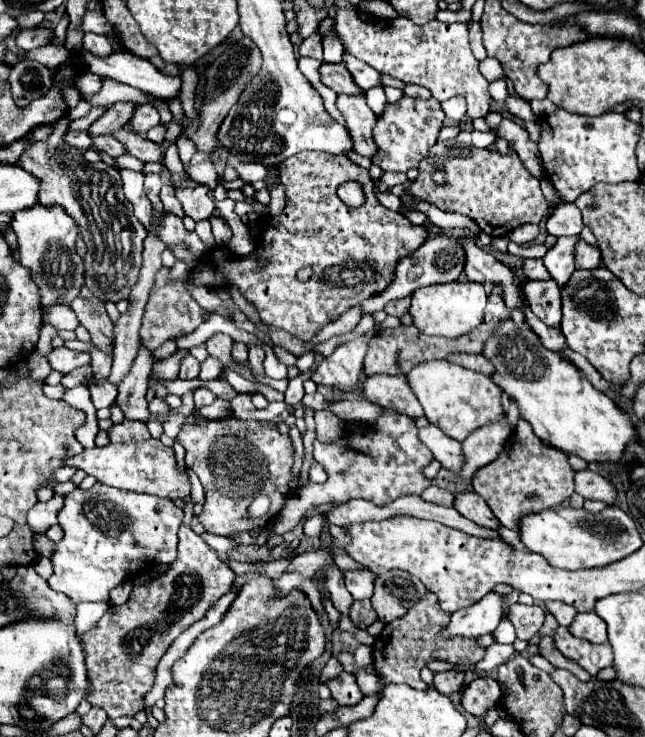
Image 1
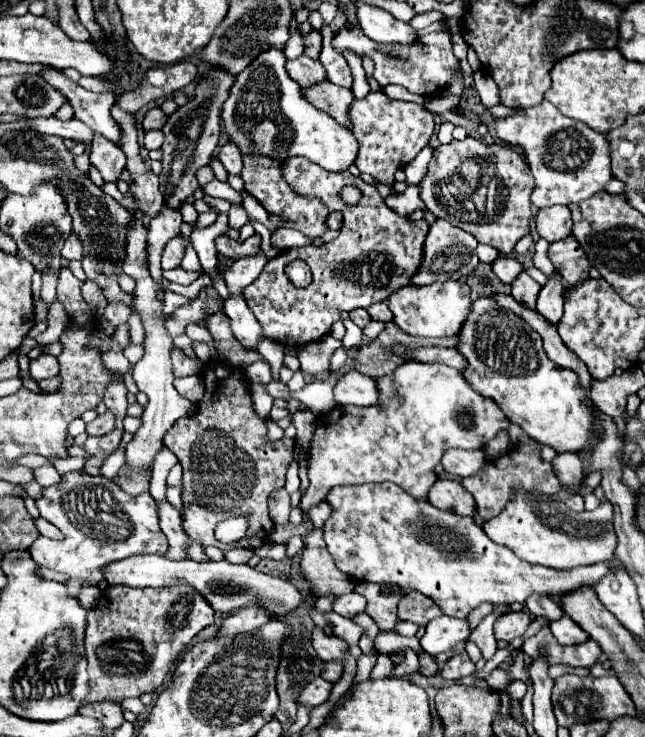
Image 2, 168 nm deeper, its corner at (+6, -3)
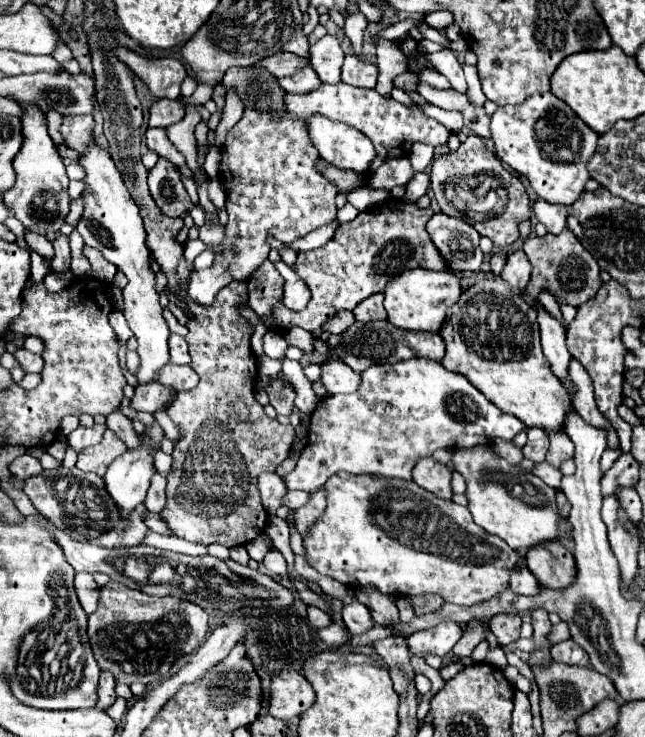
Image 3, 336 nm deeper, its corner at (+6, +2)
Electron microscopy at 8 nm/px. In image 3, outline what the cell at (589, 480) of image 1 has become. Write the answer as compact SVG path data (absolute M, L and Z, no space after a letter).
M548 433L548 439L550 439L550 447L548 447L546 461L550 465L560 467L562 461L574 455L574 443L566 437L566 433Z

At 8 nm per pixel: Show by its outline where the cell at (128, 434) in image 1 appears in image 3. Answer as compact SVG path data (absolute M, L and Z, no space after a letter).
M106 429L104 437L98 445L94 445L94 447L86 449L84 453L80 453L76 467L82 469L82 471L92 471L92 473L102 477L106 473L108 465L116 457L120 457L124 451L126 451L126 445L110 429Z

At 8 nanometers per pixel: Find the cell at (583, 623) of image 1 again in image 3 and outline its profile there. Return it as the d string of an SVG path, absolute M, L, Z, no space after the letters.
M560 621L558 625L552 625L552 631L550 631L550 637L548 637L552 643L560 643L560 641L566 641L570 639L570 631L568 631L568 625L564 621Z

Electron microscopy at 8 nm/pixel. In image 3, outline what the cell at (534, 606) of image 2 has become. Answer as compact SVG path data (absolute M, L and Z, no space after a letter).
M518 565L514 573L510 573L510 589L518 595L536 595L538 593L538 579L526 569L526 565Z

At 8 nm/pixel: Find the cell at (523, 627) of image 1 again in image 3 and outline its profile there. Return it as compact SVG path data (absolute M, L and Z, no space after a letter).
M498 613L490 619L490 631L496 635L496 641L500 647L520 637L520 625L522 625L522 619L512 613Z

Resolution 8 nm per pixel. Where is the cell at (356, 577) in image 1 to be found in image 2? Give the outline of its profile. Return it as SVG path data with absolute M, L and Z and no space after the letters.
M350 592L350 594L344 594L344 596L338 596L334 600L334 612L344 616L344 618L350 618L358 612L364 612L364 606L366 606L366 598L362 598L358 592Z

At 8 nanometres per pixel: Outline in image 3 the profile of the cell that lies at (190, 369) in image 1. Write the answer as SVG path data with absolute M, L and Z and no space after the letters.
M172 333L170 341L168 341L168 353L170 353L172 361L178 363L178 365L186 365L186 363L190 361L188 343L186 343L186 339L180 337L180 335L174 335L174 333Z

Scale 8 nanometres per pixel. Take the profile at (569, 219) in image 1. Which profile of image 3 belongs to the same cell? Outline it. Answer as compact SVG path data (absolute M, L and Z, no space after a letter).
M536 199L534 201L534 215L540 223L546 225L546 229L554 235L558 235L566 227L566 217L568 217L568 207L566 205L552 205L548 201Z

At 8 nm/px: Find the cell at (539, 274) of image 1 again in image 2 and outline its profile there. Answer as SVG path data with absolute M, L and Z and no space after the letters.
M498 256L494 262L492 262L492 268L494 268L494 274L502 280L502 282L512 282L514 278L518 278L518 274L524 270L524 266L514 258L514 256L510 256L510 258L502 258L502 256Z

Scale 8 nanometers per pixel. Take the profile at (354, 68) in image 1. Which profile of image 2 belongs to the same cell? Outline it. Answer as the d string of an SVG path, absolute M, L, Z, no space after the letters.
M324 26L322 30L322 36L324 36L324 44L322 44L322 52L320 52L320 62L324 64L326 68L326 74L328 74L328 80L332 84L338 84L342 88L350 88L352 86L352 74L350 74L350 66L346 66L346 60L342 54L338 54L332 46L330 46L330 40L334 36L334 32L330 30L330 26Z

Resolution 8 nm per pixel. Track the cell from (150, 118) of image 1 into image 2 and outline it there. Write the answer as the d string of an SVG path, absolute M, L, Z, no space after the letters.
M152 108L146 112L144 120L142 120L142 128L144 130L150 130L150 128L162 128L166 124L166 114L160 110L160 108Z

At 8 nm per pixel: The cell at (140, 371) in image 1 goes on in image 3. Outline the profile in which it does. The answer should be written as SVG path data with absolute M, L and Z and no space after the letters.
M92 425L92 427L78 427L68 435L68 445L76 451L82 453L86 447L96 445L102 441L102 433L106 431L106 425Z

